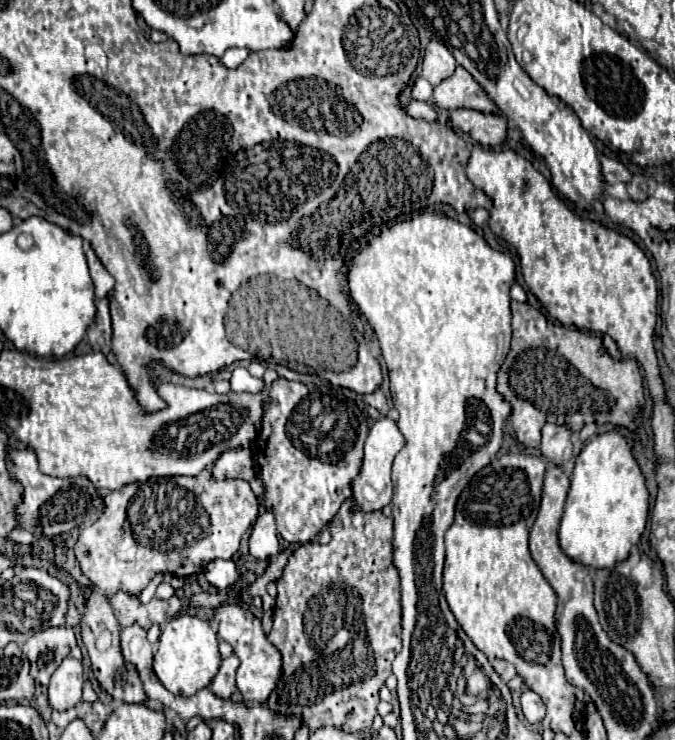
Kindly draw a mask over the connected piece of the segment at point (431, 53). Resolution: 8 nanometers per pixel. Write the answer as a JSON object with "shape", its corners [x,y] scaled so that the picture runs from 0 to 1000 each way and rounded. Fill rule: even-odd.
{"shape":[[[637,54],[625,78],[625,103],[640,116],[649,116],[655,108],[667,105],[673,95],[676,95],[676,81],[670,70],[652,54]]]}

